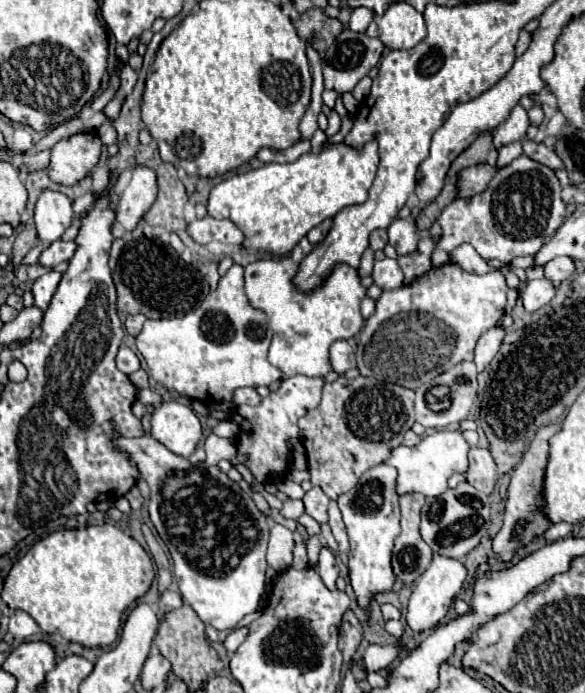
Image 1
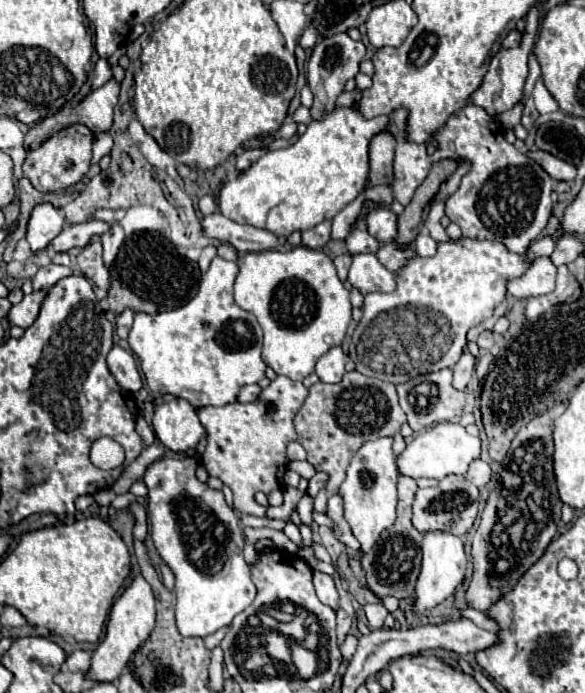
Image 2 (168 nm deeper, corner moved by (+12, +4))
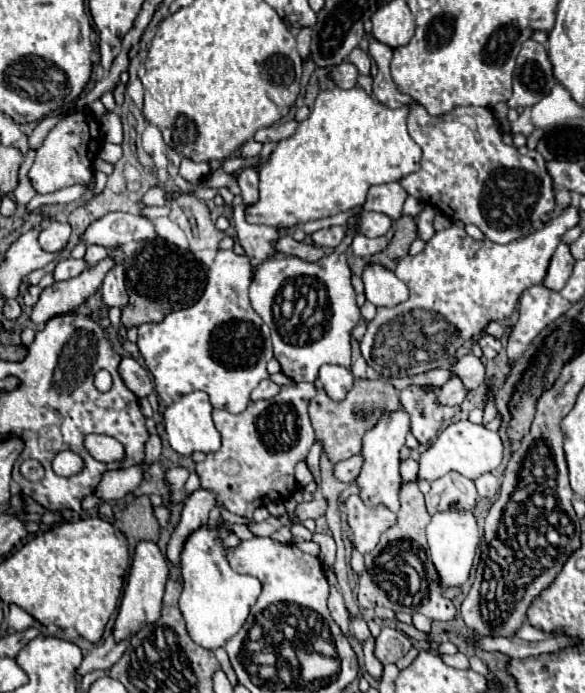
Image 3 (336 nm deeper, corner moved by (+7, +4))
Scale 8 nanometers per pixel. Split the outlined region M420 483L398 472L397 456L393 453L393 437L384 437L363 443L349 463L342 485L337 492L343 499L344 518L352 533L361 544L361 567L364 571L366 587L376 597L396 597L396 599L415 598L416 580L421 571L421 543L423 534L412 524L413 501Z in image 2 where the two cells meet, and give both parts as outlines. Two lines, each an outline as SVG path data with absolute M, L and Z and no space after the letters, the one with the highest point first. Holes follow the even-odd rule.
M393 437L363 443L349 463L337 492L343 499L344 518L361 544L361 555L373 549L380 533L391 527L397 518L397 456L393 453Z
M400 474L398 476L396 522L380 533L380 538L376 540L371 551L359 557L366 587L380 600L389 595L398 600L415 598L416 580L421 571L421 543L423 542L423 534L412 524L413 501L415 501L419 487L421 485L417 480L411 479L407 475Z

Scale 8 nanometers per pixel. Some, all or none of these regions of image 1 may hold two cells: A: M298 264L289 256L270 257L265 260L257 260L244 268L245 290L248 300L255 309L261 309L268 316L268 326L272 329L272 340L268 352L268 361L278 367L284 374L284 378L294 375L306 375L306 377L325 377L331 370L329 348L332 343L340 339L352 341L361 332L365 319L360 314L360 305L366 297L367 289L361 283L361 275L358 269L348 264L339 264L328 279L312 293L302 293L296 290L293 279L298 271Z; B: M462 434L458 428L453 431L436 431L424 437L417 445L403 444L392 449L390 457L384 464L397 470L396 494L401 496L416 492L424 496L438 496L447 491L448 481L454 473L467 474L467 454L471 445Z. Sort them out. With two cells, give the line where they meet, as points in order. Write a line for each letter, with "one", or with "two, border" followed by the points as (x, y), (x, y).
A: one
B: one

